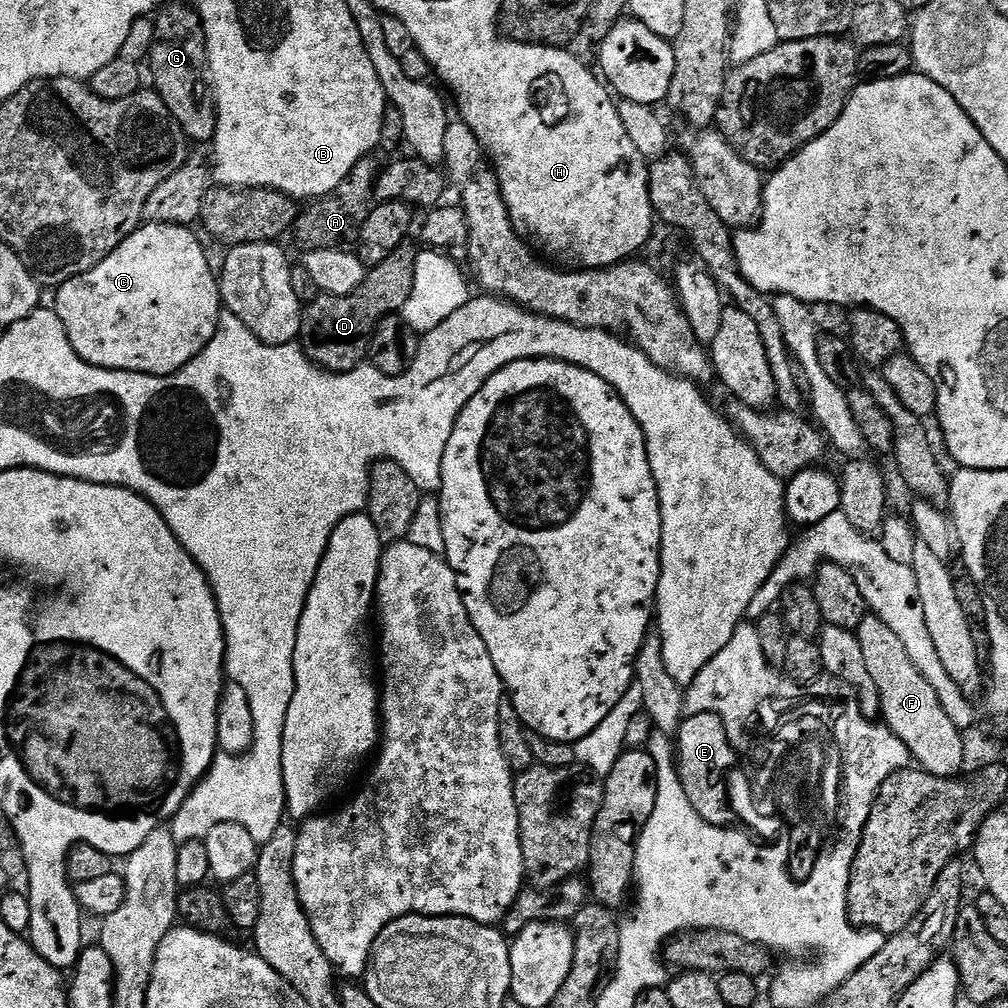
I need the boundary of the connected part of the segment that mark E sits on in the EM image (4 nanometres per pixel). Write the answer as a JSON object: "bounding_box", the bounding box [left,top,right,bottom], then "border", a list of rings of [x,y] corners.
{"bounding_box":[674,713,737,827],"border":[[[704,713],[685,715],[680,721],[674,736],[674,759],[676,777],[680,780],[680,788],[686,794],[690,806],[710,826],[729,827],[734,815],[728,801],[727,773],[737,767],[737,749],[732,748],[727,737],[726,728],[718,714]]]}

